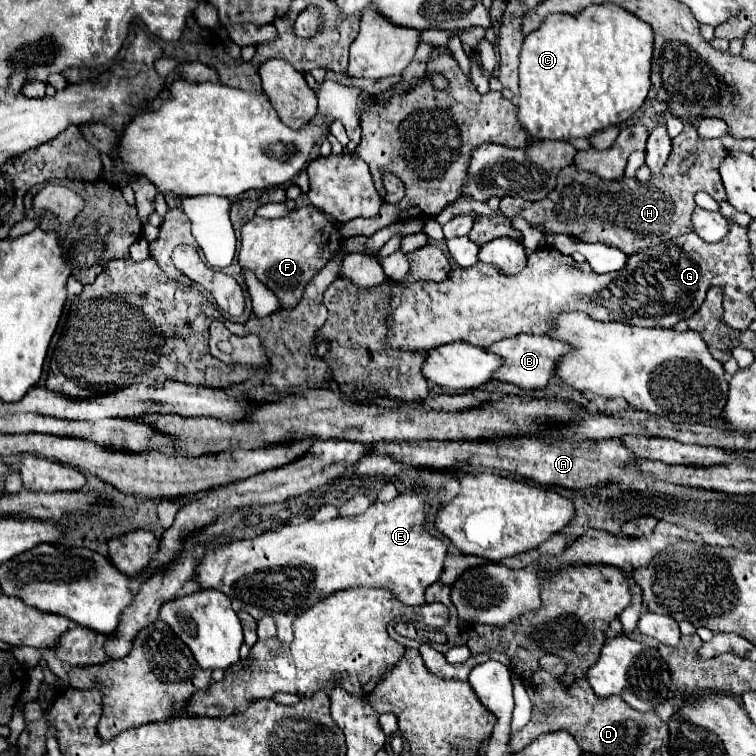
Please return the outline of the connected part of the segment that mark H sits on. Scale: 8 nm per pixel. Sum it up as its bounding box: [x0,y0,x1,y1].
[499,123,727,255]

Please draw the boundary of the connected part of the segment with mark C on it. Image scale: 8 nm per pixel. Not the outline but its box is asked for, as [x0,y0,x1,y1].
[519,3,653,139]

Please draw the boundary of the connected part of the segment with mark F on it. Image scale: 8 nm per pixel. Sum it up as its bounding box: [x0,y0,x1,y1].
[237,205,339,309]

